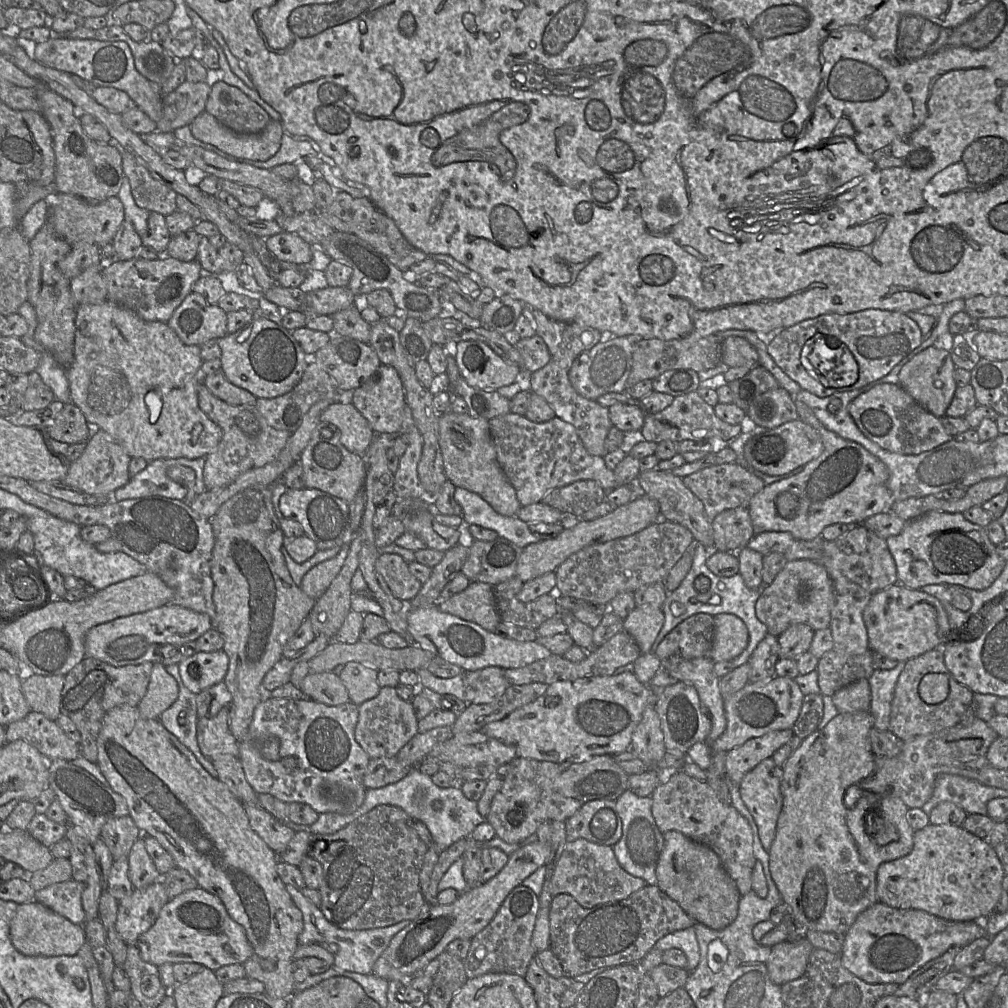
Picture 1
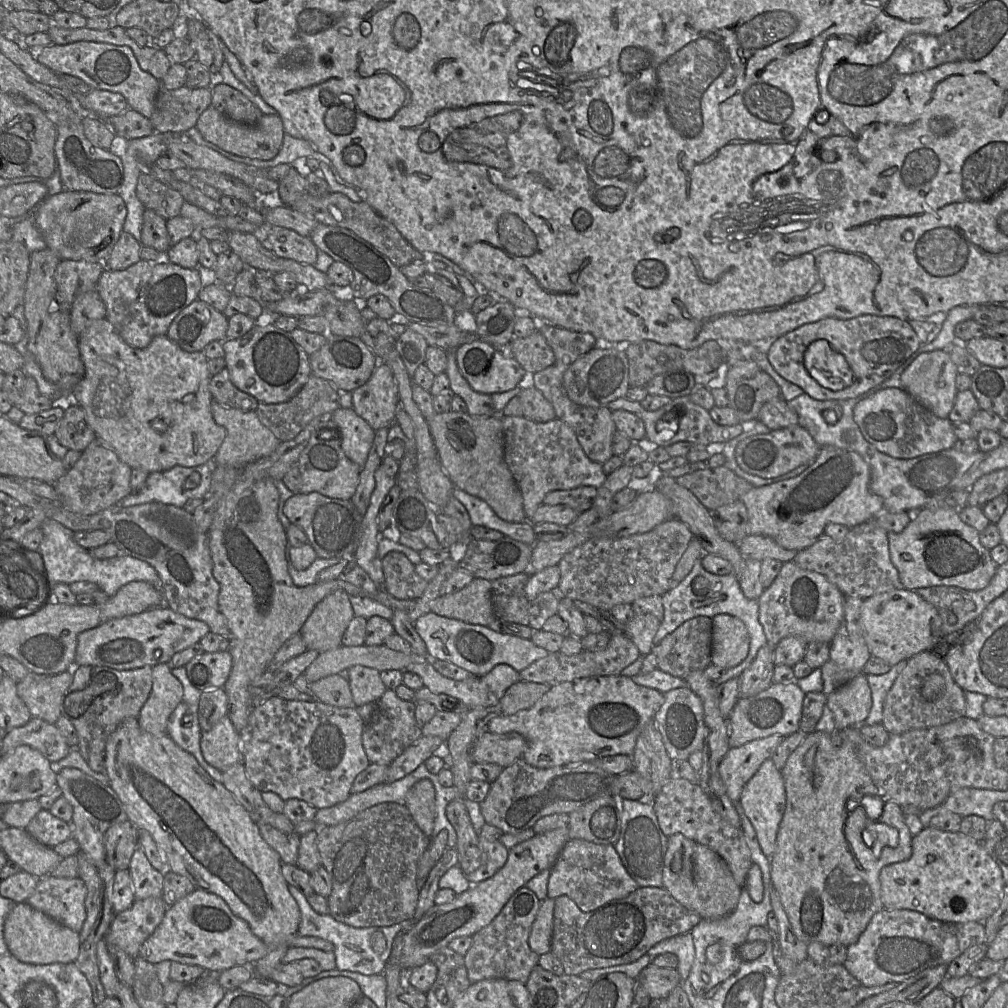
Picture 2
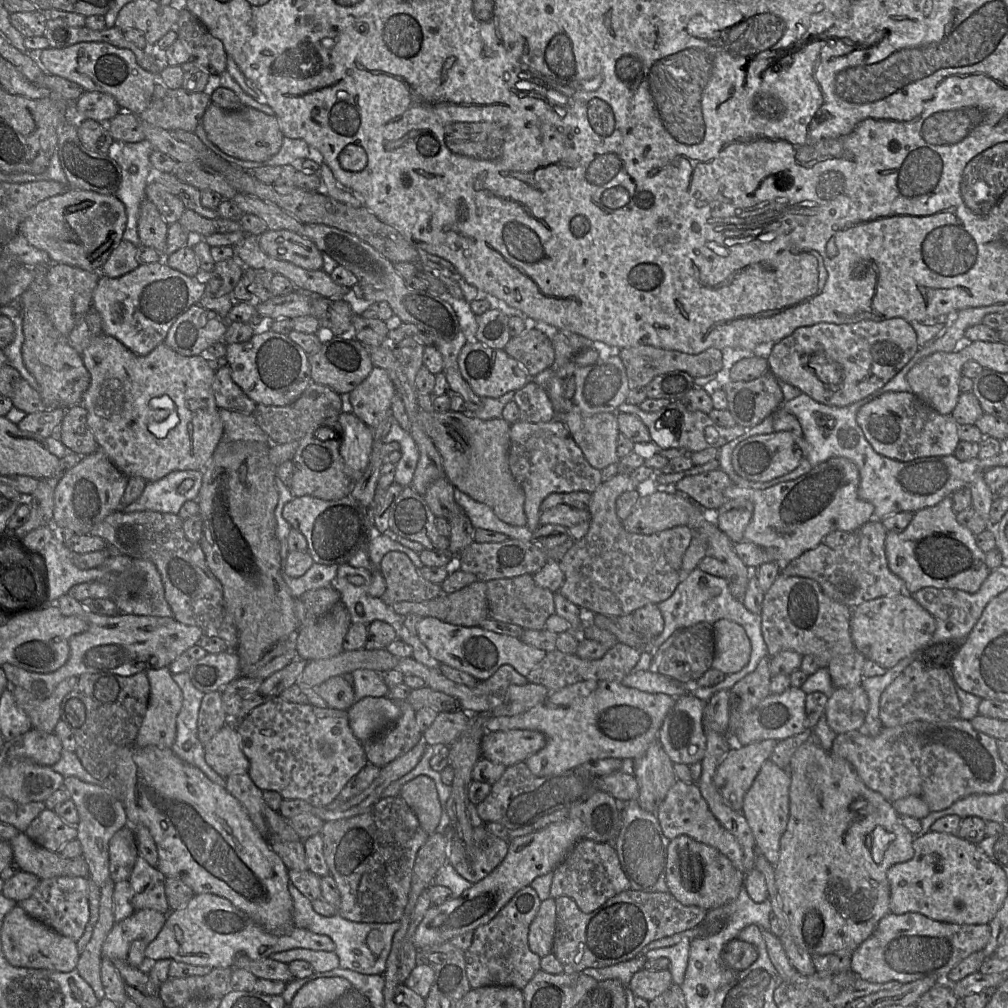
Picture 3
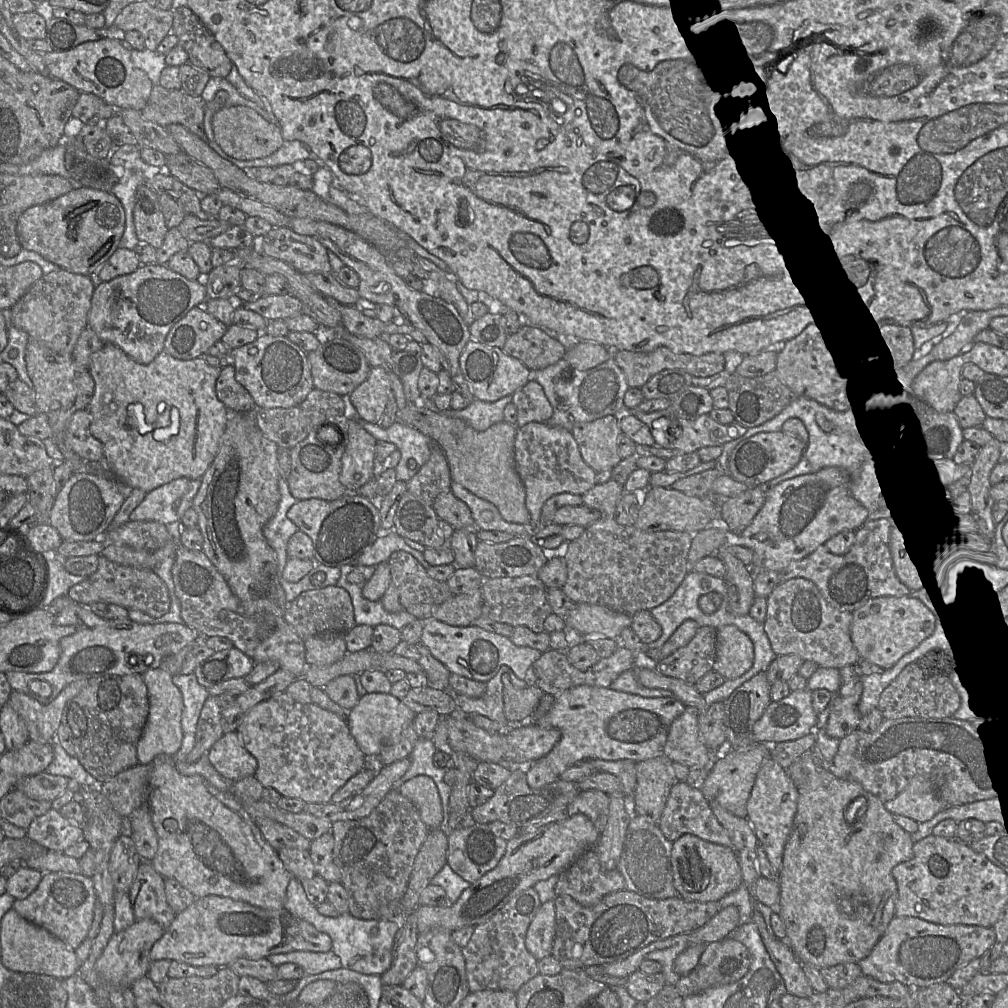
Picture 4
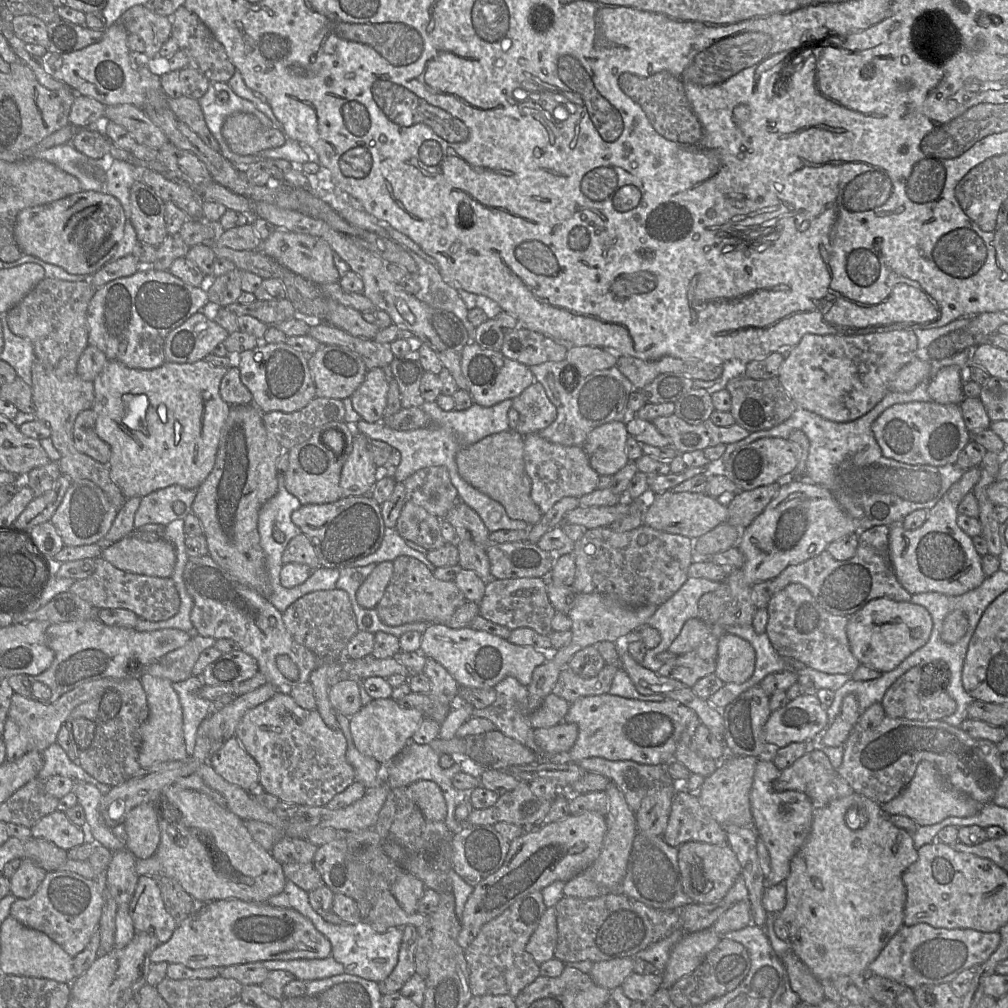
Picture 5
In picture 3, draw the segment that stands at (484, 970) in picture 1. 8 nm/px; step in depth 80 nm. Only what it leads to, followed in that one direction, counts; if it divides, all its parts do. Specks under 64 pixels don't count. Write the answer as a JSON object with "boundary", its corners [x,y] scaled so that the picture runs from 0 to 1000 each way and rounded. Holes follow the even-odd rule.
{"boundary":[[[525,878],[515,883],[483,917],[469,924],[466,939],[460,944],[463,971],[467,980],[510,978],[518,982],[536,962],[536,949],[524,938],[527,915],[537,894]]]}

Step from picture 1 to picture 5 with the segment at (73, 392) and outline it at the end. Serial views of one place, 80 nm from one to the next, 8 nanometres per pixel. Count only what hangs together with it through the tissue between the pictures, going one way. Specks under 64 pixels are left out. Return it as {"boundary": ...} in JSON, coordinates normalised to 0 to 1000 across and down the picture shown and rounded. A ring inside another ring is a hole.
{"boundary":[[[203,356],[185,360],[164,358],[160,363],[147,367],[128,365],[115,357],[106,358],[92,378],[93,399],[90,405],[95,411],[94,428],[110,444],[107,458],[110,474],[126,495],[142,493],[170,481],[196,485],[206,473],[213,460],[219,427],[228,408],[228,402],[218,392],[219,377],[227,365],[210,362]],[[139,392],[145,392],[148,397],[145,430],[129,426],[122,420],[125,397]]]}

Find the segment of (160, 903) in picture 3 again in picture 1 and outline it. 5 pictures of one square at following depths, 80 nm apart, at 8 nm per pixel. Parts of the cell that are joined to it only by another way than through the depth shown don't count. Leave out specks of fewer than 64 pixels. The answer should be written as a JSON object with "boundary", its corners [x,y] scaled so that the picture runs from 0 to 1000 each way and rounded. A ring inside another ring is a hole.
{"boundary":[[[141,829],[132,837],[127,848],[127,857],[128,872],[133,882],[141,882],[160,874],[161,868],[149,851]]]}

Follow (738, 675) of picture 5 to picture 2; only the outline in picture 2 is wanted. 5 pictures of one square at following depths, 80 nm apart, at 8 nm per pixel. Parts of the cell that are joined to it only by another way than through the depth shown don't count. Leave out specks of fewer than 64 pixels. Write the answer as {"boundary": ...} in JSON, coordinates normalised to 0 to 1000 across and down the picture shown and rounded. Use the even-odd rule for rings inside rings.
{"boundary":[[[722,609],[706,613],[705,658],[720,664],[734,659],[742,650],[744,630],[738,617]]]}

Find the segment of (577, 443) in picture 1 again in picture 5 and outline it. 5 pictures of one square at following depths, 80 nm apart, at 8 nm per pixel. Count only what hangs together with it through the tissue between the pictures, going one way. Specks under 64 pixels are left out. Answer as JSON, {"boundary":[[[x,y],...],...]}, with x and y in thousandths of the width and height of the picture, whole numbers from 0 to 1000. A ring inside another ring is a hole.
{"boundary":[[[534,430],[523,431],[519,437],[521,466],[527,476],[527,493],[538,511],[560,493],[575,494],[592,485],[595,471],[586,464],[577,443],[548,439]]]}

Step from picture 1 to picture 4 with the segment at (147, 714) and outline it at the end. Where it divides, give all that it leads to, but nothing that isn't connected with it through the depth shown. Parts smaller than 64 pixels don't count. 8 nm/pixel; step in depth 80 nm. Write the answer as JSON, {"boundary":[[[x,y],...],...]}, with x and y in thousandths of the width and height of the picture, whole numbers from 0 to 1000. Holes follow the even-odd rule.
{"boundary":[[[151,663],[142,668],[147,684],[148,709],[136,739],[137,756],[151,759],[158,752],[171,752],[180,741],[182,726],[180,711],[182,690],[172,677],[172,670],[161,663]]]}

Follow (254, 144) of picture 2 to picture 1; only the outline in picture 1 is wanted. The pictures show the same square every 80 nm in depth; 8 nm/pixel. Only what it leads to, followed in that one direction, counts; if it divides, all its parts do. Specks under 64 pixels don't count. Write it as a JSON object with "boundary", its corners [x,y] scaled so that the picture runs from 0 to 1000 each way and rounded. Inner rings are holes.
{"boundary":[[[201,110],[188,123],[188,129],[192,137],[209,144],[217,149],[235,157],[254,160],[264,160],[271,156],[279,144],[282,128],[278,120],[269,118],[264,126],[253,133],[236,133],[220,124],[212,115]]]}

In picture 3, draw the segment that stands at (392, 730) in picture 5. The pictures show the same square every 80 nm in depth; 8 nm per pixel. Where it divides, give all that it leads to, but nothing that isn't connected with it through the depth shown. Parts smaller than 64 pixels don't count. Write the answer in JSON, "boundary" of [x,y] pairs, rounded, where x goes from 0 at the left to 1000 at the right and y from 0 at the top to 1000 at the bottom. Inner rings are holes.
{"boundary":[[[385,690],[362,691],[344,704],[350,729],[359,737],[391,717],[398,709],[396,701]]]}

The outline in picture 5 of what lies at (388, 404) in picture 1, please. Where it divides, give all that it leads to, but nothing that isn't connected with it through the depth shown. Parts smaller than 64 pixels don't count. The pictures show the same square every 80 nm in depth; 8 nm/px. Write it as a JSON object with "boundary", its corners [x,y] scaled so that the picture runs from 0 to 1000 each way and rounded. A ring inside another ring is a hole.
{"boundary":[[[380,365],[364,367],[360,380],[348,392],[351,407],[365,420],[380,416],[386,380]]]}

